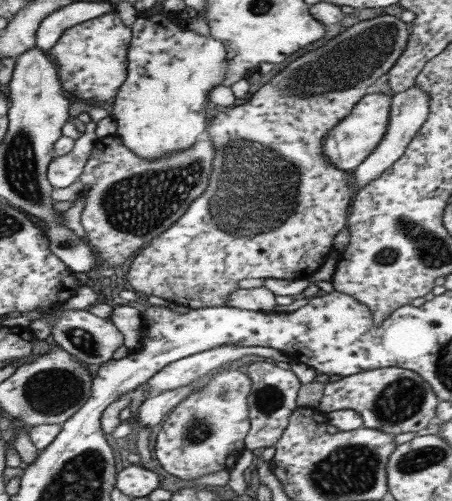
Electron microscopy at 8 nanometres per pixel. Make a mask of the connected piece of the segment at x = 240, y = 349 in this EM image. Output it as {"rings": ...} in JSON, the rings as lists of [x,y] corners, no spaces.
{"rings":[[[229,344],[229,346],[213,348],[213,350],[201,352],[171,363],[169,367],[159,371],[159,374],[148,383],[149,386],[145,391],[145,397],[148,399],[167,392],[167,390],[177,390],[177,388],[193,385],[203,374],[209,374],[211,370],[227,364],[230,360],[243,358],[247,354],[263,356],[266,360],[272,358],[274,361],[285,360],[289,362],[283,353],[274,348],[267,346],[253,348],[251,346],[233,346],[233,344]]]}

